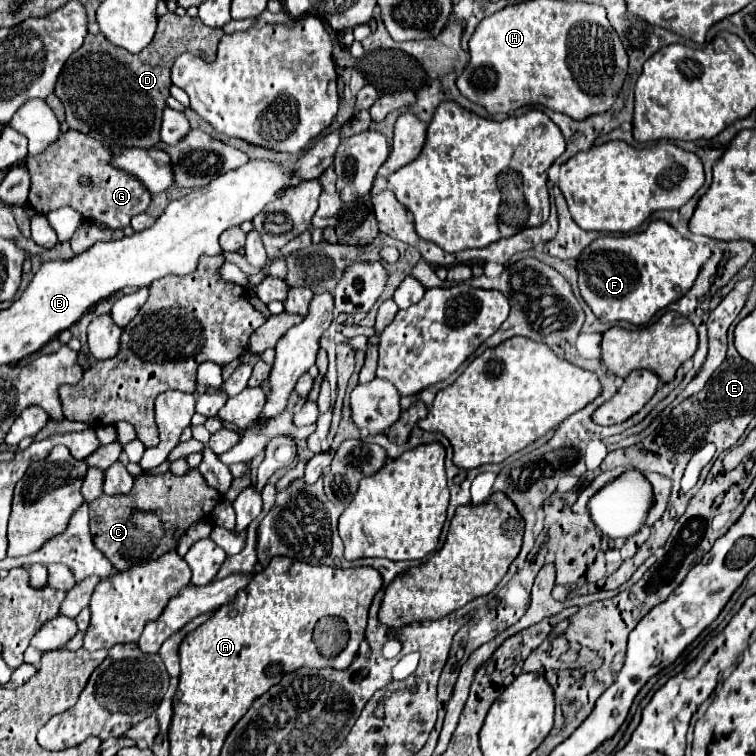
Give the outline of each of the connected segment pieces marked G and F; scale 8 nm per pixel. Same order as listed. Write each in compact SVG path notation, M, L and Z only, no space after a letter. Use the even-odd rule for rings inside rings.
M77 130L63 132L41 154L27 156L21 162L31 176L29 206L33 206L33 210L39 214L47 214L61 206L71 206L85 222L123 230L129 226L135 214L149 208L151 194L135 176L111 166L111 156L111 148L103 142ZM83 178L89 178L89 184L83 184Z
M663 220L649 224L647 232L597 238L577 260L581 296L601 322L629 322L643 326L661 308L677 302L695 282L711 250L683 238Z

